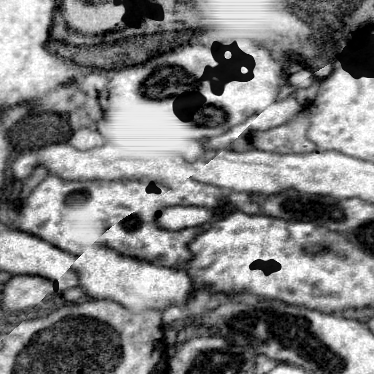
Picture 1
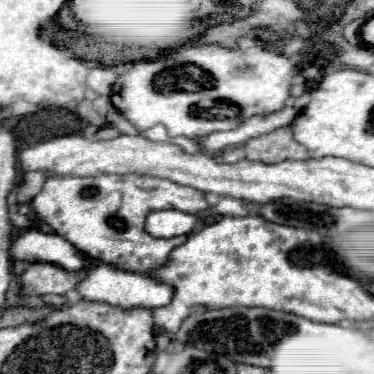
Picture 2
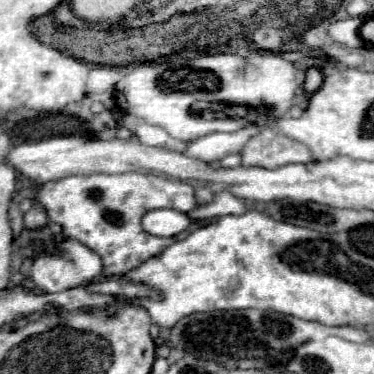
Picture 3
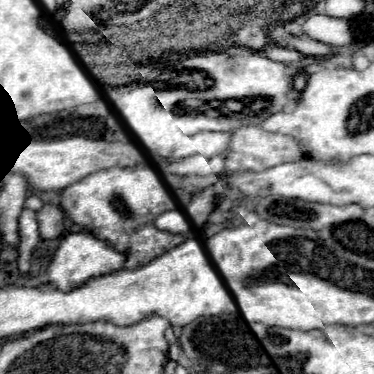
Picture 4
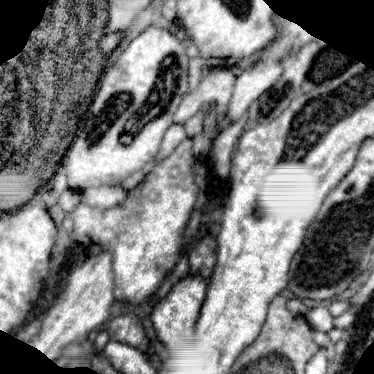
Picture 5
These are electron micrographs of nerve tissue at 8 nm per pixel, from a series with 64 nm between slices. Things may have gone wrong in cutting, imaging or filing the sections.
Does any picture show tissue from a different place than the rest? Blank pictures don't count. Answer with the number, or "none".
none

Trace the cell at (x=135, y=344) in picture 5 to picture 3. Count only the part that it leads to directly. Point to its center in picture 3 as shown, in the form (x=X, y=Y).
(x=36, y=219)

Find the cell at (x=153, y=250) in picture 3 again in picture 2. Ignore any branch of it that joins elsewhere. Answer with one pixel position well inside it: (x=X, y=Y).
(x=104, y=216)

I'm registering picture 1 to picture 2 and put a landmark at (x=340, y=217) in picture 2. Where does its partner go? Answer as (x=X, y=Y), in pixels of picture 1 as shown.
(x=349, y=210)

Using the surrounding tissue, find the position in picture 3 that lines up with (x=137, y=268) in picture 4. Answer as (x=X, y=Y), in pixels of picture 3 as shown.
(x=121, y=267)

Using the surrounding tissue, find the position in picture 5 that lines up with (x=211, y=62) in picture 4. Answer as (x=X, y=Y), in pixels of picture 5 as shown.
(x=107, y=88)

